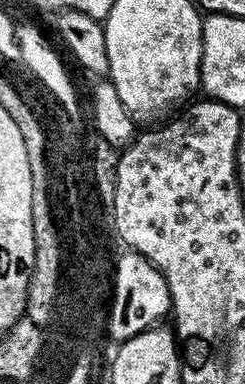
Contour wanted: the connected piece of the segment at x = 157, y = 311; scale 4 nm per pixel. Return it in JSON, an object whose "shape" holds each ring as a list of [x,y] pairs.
{"shape":[[[124,252],[114,262],[114,285],[111,287],[110,309],[107,311],[107,337],[116,338],[117,343],[133,338],[163,323],[169,317],[172,308],[170,292],[162,272],[150,260],[141,254]]]}

